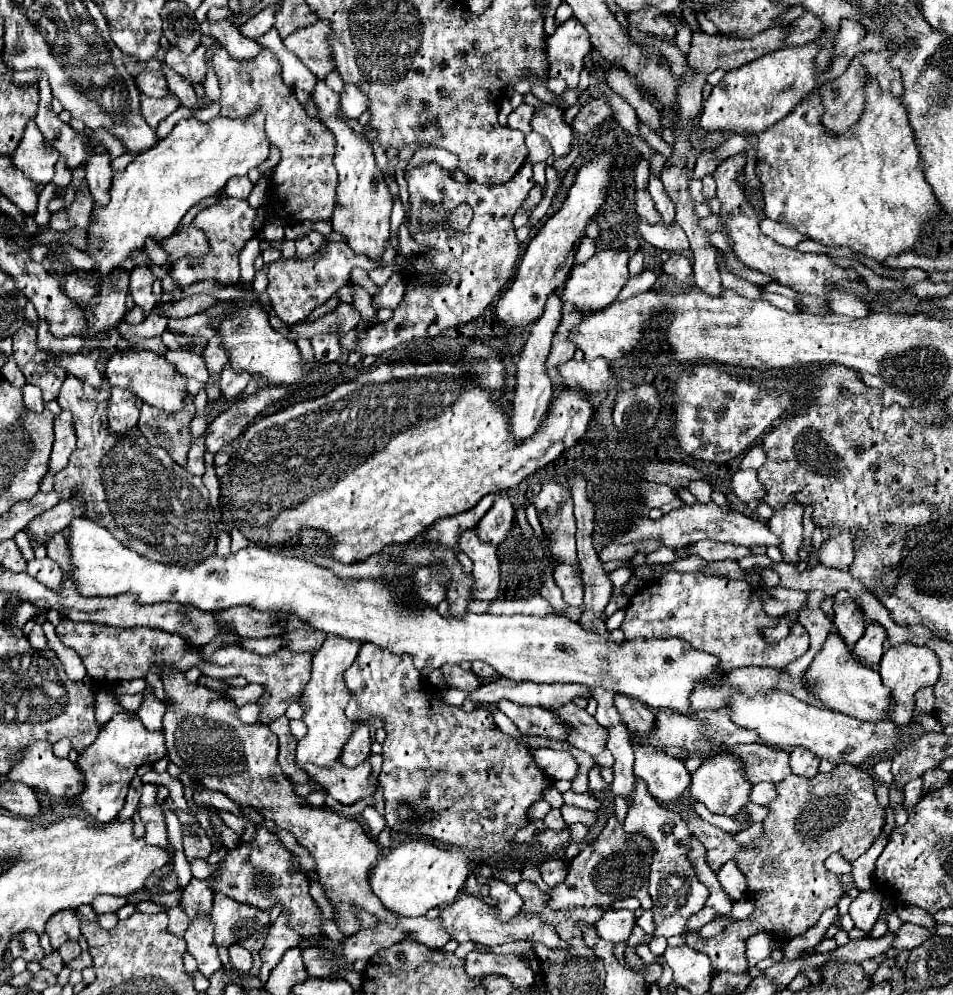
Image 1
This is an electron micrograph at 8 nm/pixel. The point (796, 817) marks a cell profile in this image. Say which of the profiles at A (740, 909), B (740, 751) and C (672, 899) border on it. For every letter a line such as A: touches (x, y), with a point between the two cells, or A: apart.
A: touches (753, 910)
B: touches (784, 779)
C: touches (688, 828)

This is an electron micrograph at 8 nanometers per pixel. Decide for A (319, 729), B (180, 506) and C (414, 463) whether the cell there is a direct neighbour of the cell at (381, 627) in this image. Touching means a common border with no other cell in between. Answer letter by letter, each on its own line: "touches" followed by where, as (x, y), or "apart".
A: touches (345, 637)
B: touches (143, 553)
C: touches (261, 545)

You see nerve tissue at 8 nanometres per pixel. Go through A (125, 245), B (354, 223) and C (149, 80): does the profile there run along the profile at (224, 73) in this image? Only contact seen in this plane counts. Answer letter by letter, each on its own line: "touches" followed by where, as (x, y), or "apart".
A: touches (247, 116)
B: touches (333, 163)
C: apart

